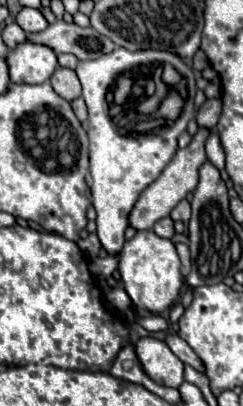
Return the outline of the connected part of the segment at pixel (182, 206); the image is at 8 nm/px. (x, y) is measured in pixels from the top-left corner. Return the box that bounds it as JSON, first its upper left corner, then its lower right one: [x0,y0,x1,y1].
[171,200,191,224]

